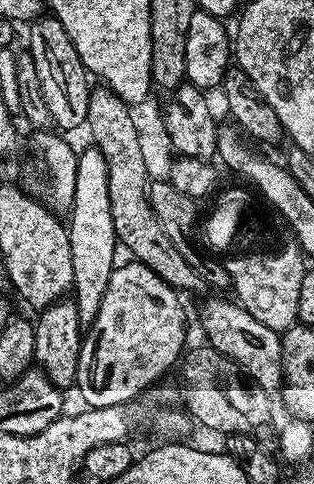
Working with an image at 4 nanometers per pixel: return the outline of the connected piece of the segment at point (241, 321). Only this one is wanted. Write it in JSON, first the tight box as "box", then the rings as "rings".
{"box":[203,299,283,393],"rings":[[[207,299],[204,301],[203,331],[207,334],[206,342],[217,348],[225,357],[232,359],[239,366],[240,372],[254,386],[265,389],[269,393],[278,392],[283,386],[283,354],[281,353],[283,340],[280,332],[269,329],[269,325],[261,325],[261,321],[257,321],[257,317],[253,317],[253,313],[240,307],[238,302],[228,299]]]}

